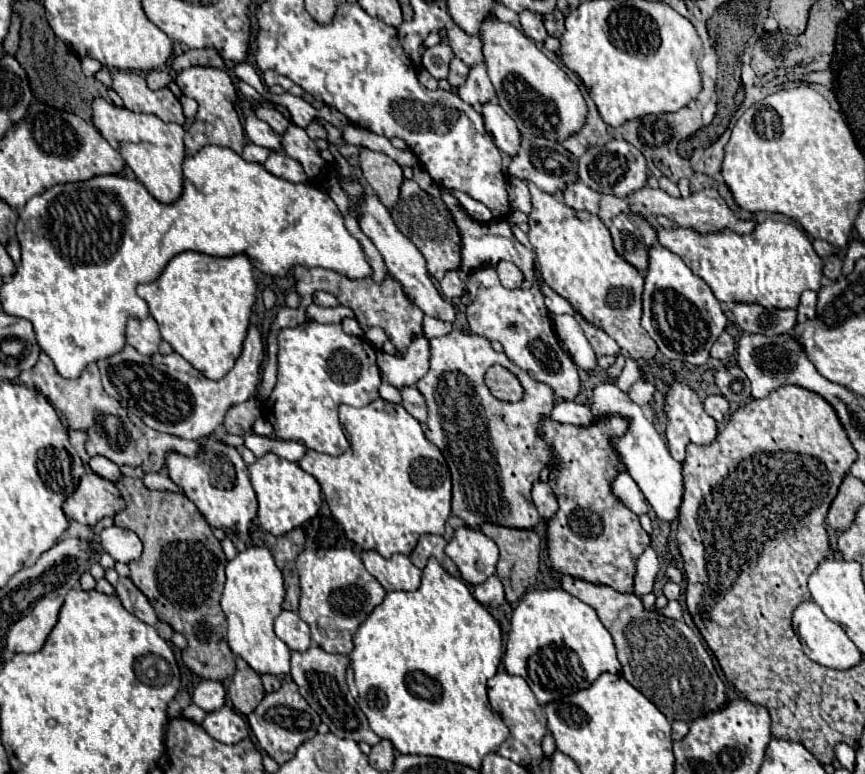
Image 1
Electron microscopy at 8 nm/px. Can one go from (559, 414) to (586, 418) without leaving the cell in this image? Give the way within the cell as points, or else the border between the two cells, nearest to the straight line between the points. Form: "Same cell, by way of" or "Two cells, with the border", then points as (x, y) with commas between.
Same cell, by way of (575, 409)

